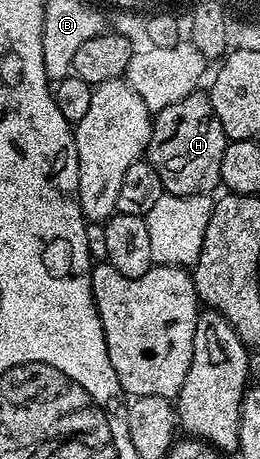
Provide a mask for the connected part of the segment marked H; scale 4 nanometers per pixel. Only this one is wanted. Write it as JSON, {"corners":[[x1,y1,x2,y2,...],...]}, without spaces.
{"corners":[[195,91,153,114,145,156,160,175,165,192,181,197,213,194,222,179,220,159,224,159,227,144,224,127,220,127,220,119,212,111,209,92]]}

